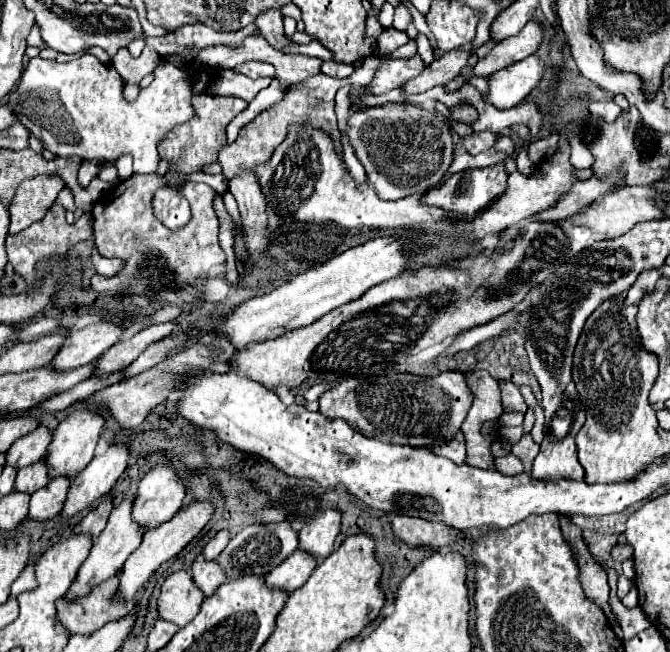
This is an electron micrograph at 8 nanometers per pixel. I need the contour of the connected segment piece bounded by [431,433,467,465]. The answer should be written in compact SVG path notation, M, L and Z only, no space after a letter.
M457 433L457 437L455 437L449 445L431 447L431 449L433 449L435 453L439 453L439 455L443 455L443 457L455 461L455 463L459 463L459 465L467 463L467 449L465 449L465 439L463 439L461 433Z

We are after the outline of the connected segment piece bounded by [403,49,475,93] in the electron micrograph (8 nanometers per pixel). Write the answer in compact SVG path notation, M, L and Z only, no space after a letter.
M453 49L453 51L445 53L441 59L427 65L419 77L407 81L403 85L403 89L407 93L423 93L423 91L429 91L437 85L445 85L447 81L453 81L461 73L461 69L467 65L467 61L473 55L475 55L475 49L471 49L471 51Z

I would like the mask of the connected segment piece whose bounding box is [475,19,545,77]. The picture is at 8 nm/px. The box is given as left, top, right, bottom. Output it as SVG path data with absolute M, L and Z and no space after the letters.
M533 19L517 35L503 39L485 59L481 59L475 67L475 73L487 77L507 65L523 61L525 57L533 55L543 41L545 41L545 25L539 19Z

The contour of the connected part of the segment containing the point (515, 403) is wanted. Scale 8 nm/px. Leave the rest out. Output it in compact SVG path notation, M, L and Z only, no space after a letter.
M503 379L503 381L499 381L499 387L501 387L501 403L503 403L505 413L509 413L509 411L525 413L527 411L527 405L523 401L519 385L515 385L513 381Z

